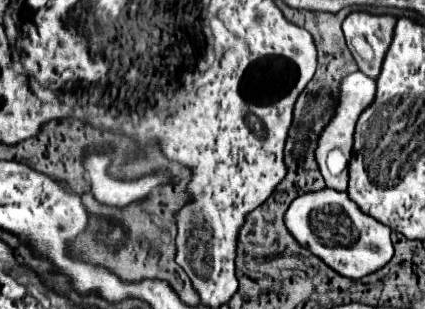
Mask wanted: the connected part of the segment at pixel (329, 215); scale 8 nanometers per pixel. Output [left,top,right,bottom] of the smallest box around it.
[284,188,394,280]

